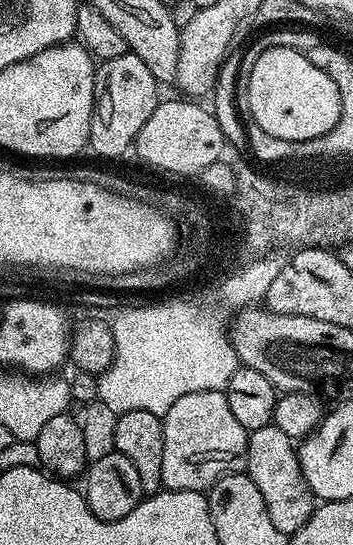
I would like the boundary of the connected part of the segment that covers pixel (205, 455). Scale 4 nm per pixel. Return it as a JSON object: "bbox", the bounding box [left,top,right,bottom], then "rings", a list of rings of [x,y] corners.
{"bbox":[161,389,249,490],"rings":[[[210,389],[193,391],[193,395],[181,395],[163,418],[163,454],[161,455],[161,479],[167,489],[210,490],[212,483],[226,473],[242,473],[247,468],[247,439],[249,432],[230,411],[226,392]]]}

